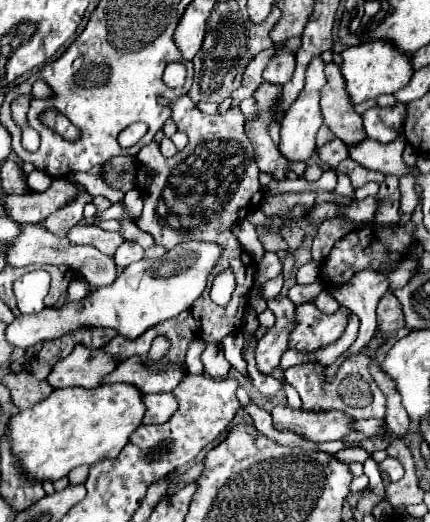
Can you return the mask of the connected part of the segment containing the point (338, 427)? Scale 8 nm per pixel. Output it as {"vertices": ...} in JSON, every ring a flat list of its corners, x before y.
{"vertices":[[274,406,272,420,276,430,292,430,312,442,342,440,352,432,352,418,344,412,306,412,292,410,290,406]]}

